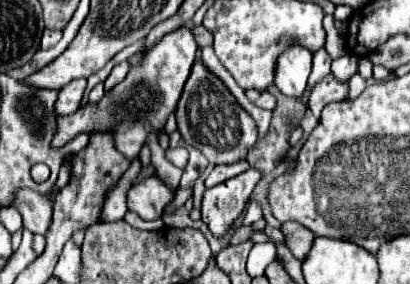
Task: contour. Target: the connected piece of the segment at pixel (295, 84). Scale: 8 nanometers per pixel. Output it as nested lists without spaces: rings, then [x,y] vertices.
[[[290,43],[276,59],[276,71],[274,71],[276,87],[284,95],[300,97],[306,91],[310,67],[312,67],[312,53],[298,43]]]

